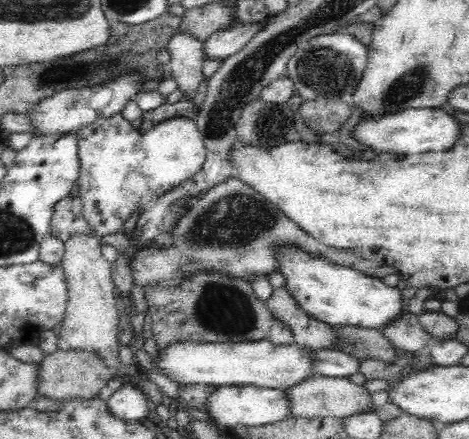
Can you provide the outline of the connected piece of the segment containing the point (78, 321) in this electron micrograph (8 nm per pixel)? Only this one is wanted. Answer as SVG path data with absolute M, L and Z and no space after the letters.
M73 235L64 243L61 260L69 297L57 345L60 351L94 351L98 353L113 376L124 370L120 364L118 342L118 313L114 301L114 283L110 277L110 264L100 253L100 242L95 235Z

